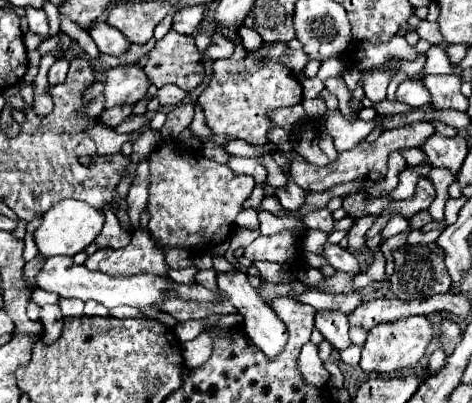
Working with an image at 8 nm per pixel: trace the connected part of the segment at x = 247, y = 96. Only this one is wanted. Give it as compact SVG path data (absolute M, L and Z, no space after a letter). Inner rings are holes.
M237 37L233 43L235 53L227 59L217 59L211 65L213 73L209 85L197 97L197 103L205 113L207 127L211 127L215 135L243 139L249 145L261 147L267 143L267 135L275 127L267 113L301 103L303 87L295 77L291 77L293 71L281 63L281 57L289 51L287 43L261 43L261 47L255 51L245 49L241 37Z

